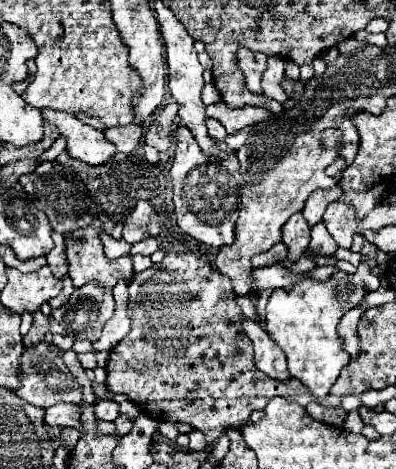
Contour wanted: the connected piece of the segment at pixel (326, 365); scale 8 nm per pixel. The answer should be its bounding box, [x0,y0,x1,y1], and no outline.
[266,261,380,399]

